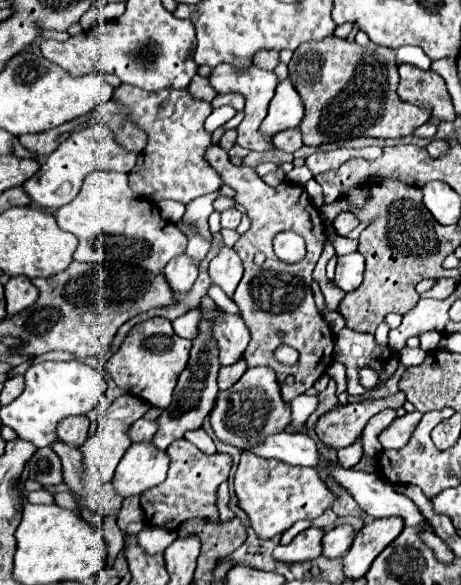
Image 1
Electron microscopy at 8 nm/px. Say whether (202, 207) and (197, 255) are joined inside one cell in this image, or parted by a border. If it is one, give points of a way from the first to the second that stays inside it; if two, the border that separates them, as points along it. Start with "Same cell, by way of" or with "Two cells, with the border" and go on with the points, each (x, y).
Two cells, with the border (182, 220), (182, 223), (190, 225), (205, 242), (211, 243)

